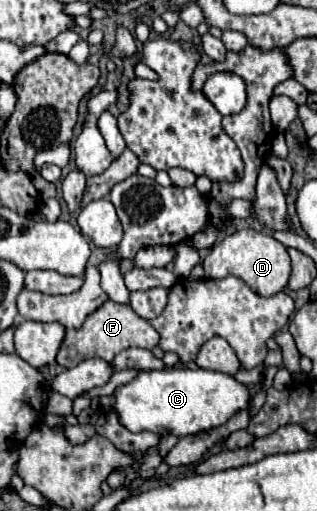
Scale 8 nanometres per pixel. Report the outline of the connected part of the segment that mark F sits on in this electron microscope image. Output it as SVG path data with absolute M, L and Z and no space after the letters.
M105 301L97 311L93 311L85 323L79 329L69 329L65 335L65 341L57 353L57 363L65 369L75 367L79 361L89 357L99 357L107 363L113 361L117 353L129 347L141 347L141 349L153 349L159 343L157 331L149 325L147 319L139 317L129 305L119 305L115 301Z

